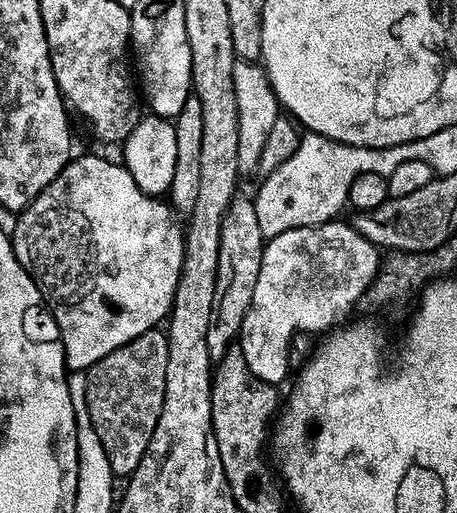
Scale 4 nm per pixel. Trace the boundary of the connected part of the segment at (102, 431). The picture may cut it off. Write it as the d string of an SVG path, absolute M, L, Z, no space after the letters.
M157 330L115 352L110 359L95 369L92 389L88 392L88 412L92 415L92 424L96 427L99 447L108 455L113 477L132 476L144 464L148 456L148 447L156 436L156 427L164 416L164 403L168 400L168 367L172 364L172 348Z

